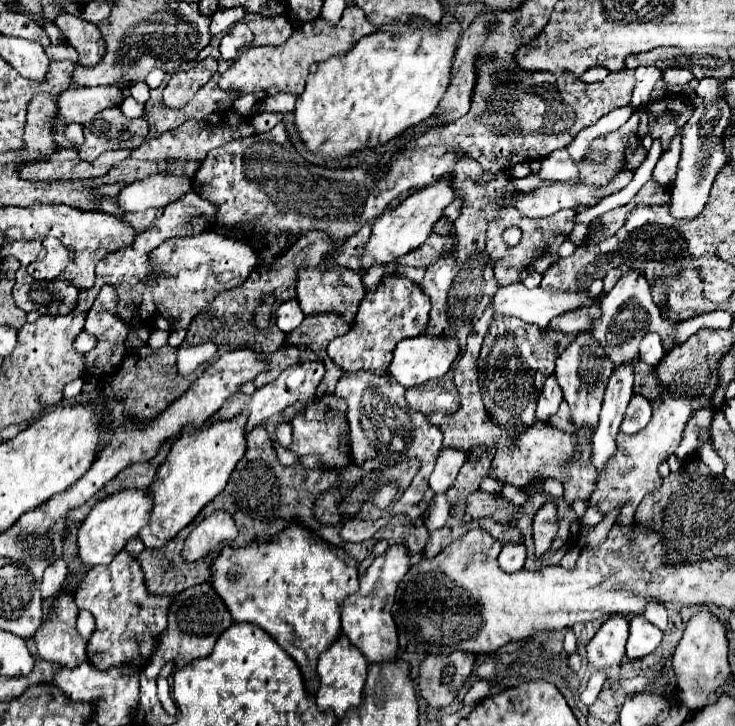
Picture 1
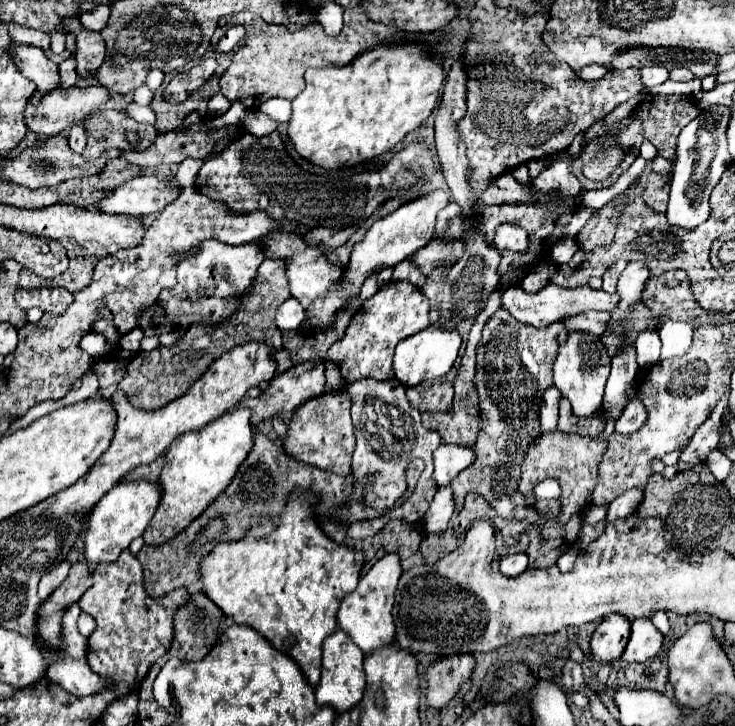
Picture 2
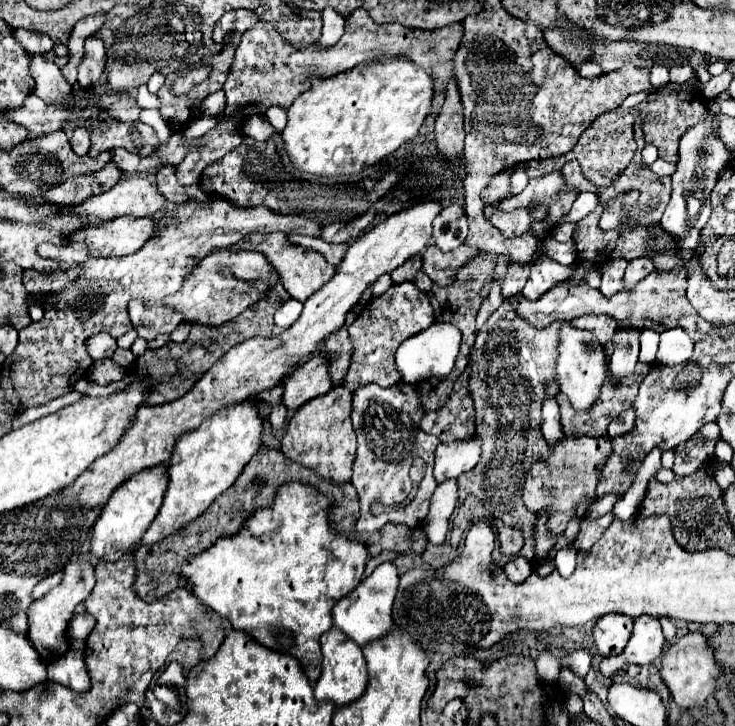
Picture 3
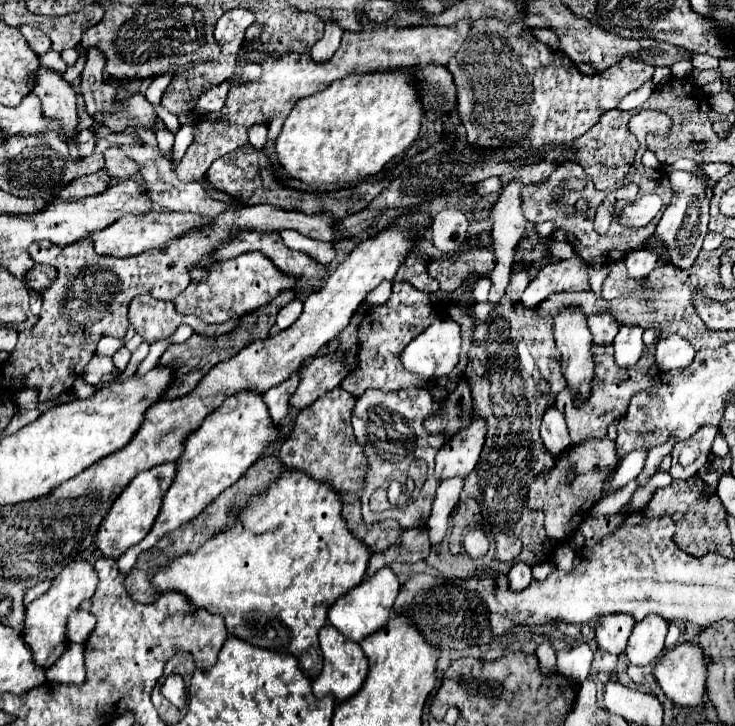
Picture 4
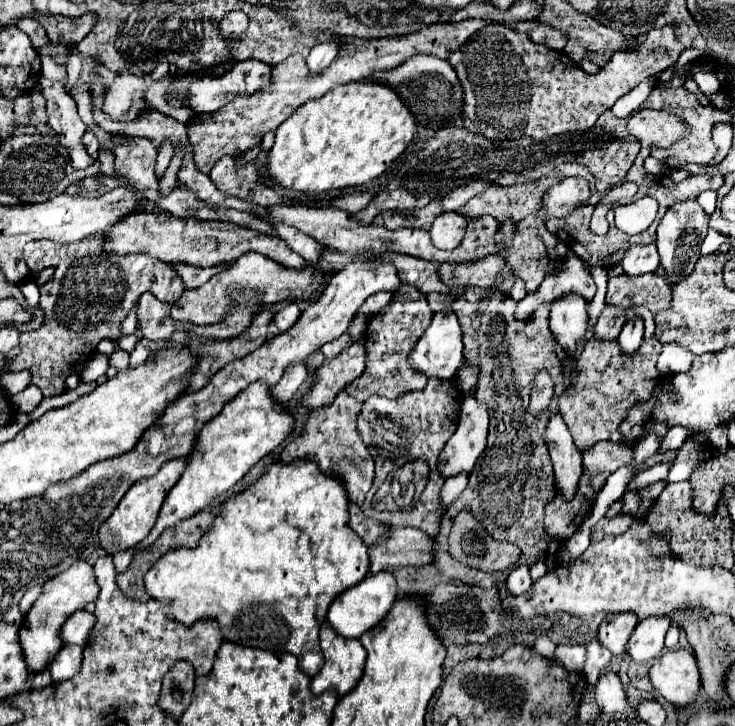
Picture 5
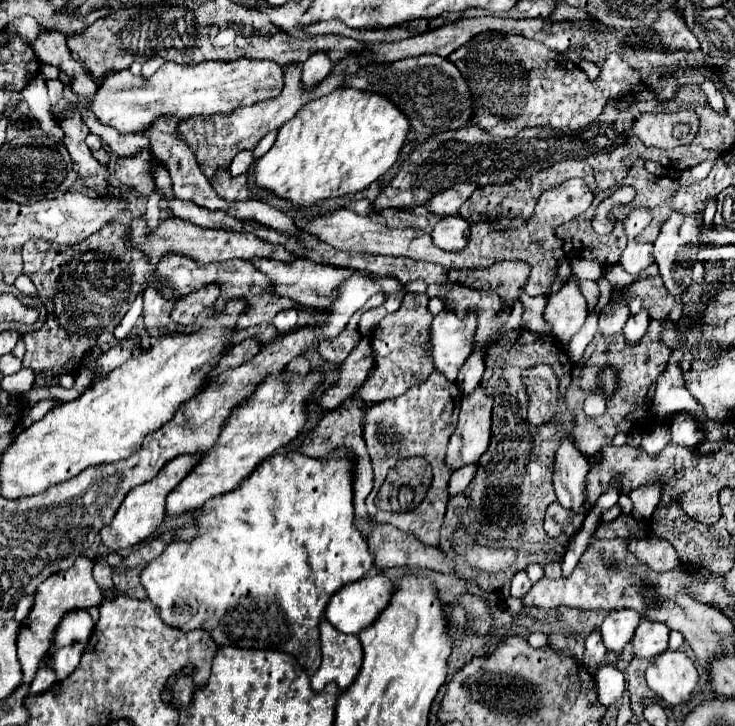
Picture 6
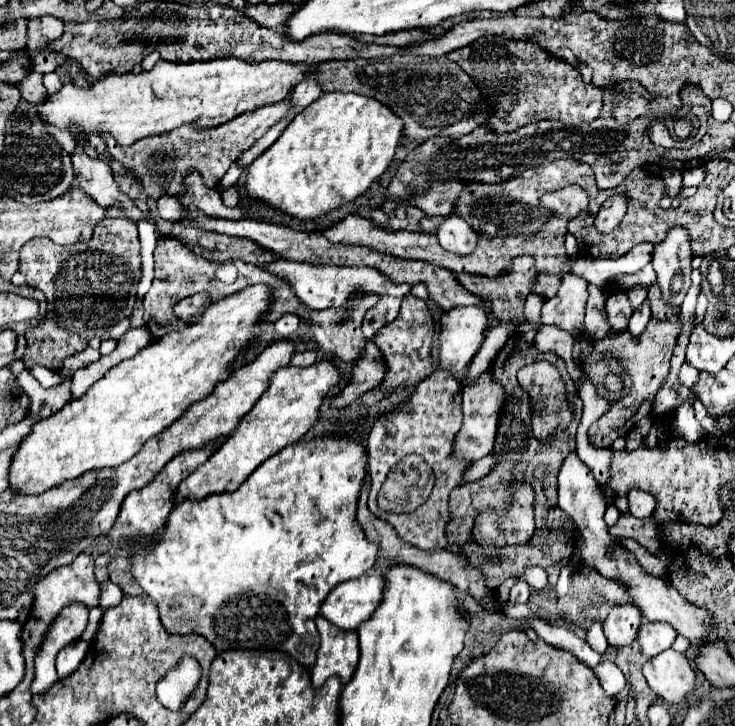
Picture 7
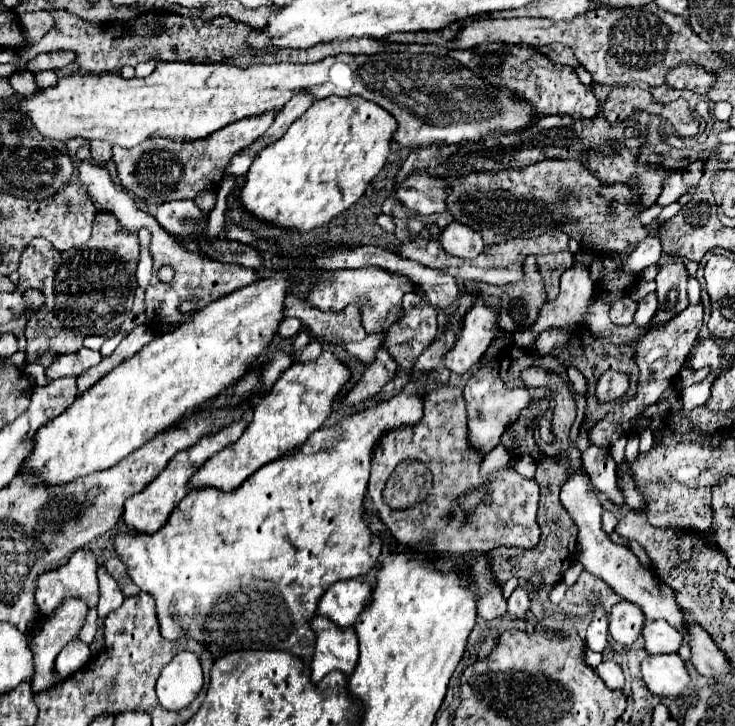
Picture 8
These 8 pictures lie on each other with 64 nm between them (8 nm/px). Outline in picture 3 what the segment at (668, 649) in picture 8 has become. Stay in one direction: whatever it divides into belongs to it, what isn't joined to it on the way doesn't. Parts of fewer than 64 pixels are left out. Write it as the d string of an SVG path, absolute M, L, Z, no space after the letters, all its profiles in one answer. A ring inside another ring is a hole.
M640 616L634 620L634 632L628 640L622 658L624 664L652 664L664 648L664 634L660 620L654 616Z

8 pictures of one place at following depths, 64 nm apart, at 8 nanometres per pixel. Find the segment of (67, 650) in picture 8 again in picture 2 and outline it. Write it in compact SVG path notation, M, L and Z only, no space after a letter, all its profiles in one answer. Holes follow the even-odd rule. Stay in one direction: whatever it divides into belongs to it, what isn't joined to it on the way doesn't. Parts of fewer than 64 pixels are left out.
M56 660L56 664L48 666L48 678L78 698L100 692L108 684L90 672L86 660Z

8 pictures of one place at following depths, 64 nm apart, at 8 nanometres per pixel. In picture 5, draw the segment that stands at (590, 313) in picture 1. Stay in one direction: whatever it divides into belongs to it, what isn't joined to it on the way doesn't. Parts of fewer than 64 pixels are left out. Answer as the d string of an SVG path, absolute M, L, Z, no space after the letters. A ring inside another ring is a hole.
M612 308L612 318L608 316L608 312L604 312L598 318L598 322L594 326L594 336L600 340L614 340L620 334L624 322L626 322L624 312L620 312L618 308Z

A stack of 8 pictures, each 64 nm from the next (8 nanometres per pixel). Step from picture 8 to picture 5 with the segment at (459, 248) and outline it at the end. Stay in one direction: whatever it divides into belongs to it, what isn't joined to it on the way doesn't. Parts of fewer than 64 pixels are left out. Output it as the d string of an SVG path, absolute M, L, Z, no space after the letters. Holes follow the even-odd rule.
M444 212L440 214L432 228L430 228L430 236L436 248L440 250L454 250L460 246L464 232L466 232L466 218L460 212Z

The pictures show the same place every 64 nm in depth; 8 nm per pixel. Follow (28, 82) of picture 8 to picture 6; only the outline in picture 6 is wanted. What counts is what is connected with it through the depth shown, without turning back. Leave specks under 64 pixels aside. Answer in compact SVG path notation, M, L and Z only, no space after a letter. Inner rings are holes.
M36 76L36 80L32 80L32 84L28 84L28 88L24 88L22 92L22 98L26 100L26 104L30 106L34 118L38 120L38 126L56 136L56 138L64 138L64 132L62 128L54 122L54 118L50 118L50 112L48 112L48 106L50 106L50 100L48 100L48 90L46 90L46 80L44 76Z

